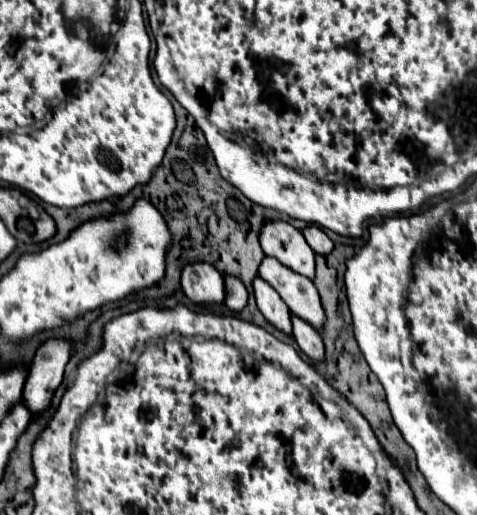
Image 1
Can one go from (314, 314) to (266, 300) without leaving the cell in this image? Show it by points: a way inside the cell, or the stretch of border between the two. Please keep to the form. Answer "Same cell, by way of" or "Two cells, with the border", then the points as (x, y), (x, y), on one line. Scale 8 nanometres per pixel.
Two cells, with the border (258, 277), (261, 277), (277, 291), (277, 294), (281, 296), (283, 302), (291, 310), (292, 315)

